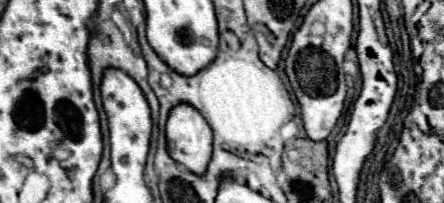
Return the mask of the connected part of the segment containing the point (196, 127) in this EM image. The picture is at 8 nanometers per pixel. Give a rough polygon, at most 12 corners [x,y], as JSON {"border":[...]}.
{"border":[[180,103],[166,123],[168,153],[202,177],[212,129]]}

